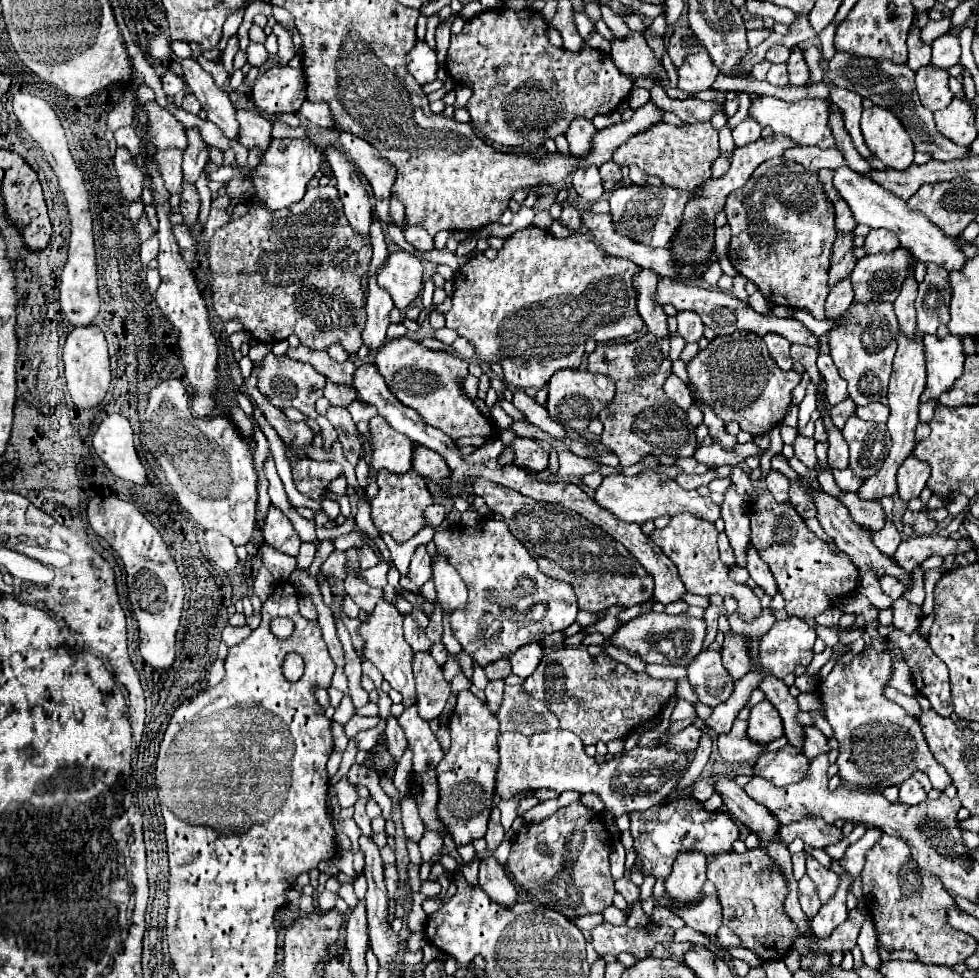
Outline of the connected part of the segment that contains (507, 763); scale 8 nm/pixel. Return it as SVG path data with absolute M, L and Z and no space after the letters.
M550 730L550 732L540 732L534 736L522 736L518 732L504 732L498 736L498 746L500 746L500 768L496 772L496 792L502 798L512 798L514 792L530 792L530 790L538 790L538 788L548 788L548 790L556 790L556 792L564 792L564 790L574 790L574 792L596 792L606 810L612 812L614 818L626 814L626 812L642 812L652 808L654 804L660 804L662 800L668 798L668 794L672 794L676 790L678 780L682 778L682 774L686 772L686 754L682 752L674 752L662 746L656 748L632 748L630 752L622 754L620 758L614 758L610 762L602 762L596 764L594 758L586 756L584 746L580 742L580 738L570 732L570 730Z

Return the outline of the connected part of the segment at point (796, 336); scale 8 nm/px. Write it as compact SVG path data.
M660 278L658 280L658 286L656 286L656 294L654 298L658 300L658 304L672 304L676 310L692 310L696 312L704 326L712 328L718 336L726 336L726 334L732 334L736 328L740 330L750 330L750 332L756 332L758 336L766 336L766 334L780 334L784 336L788 342L796 342L796 344L808 344L808 346L818 346L818 338L806 330L798 320L790 318L778 318L770 312L770 316L762 316L758 312L754 312L748 304L742 304L740 300L732 298L730 294L726 292L716 292L716 290L706 290L706 288L698 288L698 286L690 286L690 284L682 284L682 282L676 282L676 280L670 280L670 278Z

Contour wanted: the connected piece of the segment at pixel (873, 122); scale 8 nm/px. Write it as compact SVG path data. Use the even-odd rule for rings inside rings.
M876 105L863 110L860 130L862 130L864 142L866 142L866 146L870 148L870 152L872 152L878 160L882 160L886 168L906 170L906 168L912 164L912 160L914 160L914 144L912 144L910 136L906 134L902 123L889 110Z

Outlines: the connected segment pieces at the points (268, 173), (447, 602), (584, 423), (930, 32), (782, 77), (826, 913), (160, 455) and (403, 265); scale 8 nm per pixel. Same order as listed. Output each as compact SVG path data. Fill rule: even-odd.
M284 138L284 140L272 140L268 152L264 154L264 162L254 170L252 180L256 186L256 196L264 202L270 210L286 208L298 200L302 200L306 192L306 184L316 176L322 164L322 152L312 144L312 140L300 140L300 138Z
M436 552L432 556L432 580L434 580L436 592L438 592L436 602L442 604L444 610L446 608L450 608L450 610L464 608L466 598L468 598L466 584L460 578L460 574L456 572L456 568L440 552Z
M558 370L548 382L546 410L554 422L582 434L588 428L590 420L598 418L598 412L606 408L606 404L610 404L614 392L616 384L604 374L592 374L588 370Z
M942 18L942 20L938 20L938 22L928 22L928 24L922 28L922 32L920 32L922 42L924 42L924 44L932 44L938 36L946 34L948 28L950 28L950 18Z
M772 64L766 80L770 84L774 84L774 86L788 86L788 70L786 70L786 64Z
M842 874L840 876L840 884L838 884L834 896L826 904L822 904L818 914L810 920L814 936L818 936L818 938L830 936L832 930L846 920L846 916L848 916L846 896L848 896L850 884L852 884L852 876L850 874Z
M164 380L150 392L142 424L132 424L142 462L156 460L180 506L202 528L226 534L235 548L248 544L257 511L257 471L252 462L256 444L238 434L224 416L194 418L192 396L180 380Z
M392 252L378 274L378 282L392 296L398 310L408 308L422 290L422 262L408 252Z

